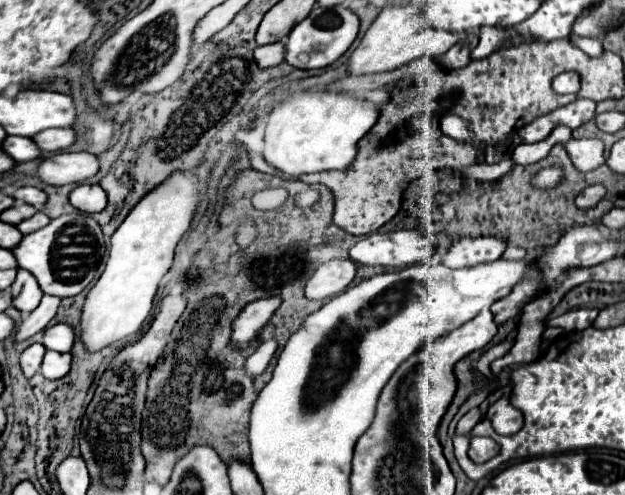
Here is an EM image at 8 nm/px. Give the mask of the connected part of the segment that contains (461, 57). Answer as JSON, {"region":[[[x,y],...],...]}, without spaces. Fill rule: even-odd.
{"region":[[[458,43],[458,45],[454,45],[452,49],[448,49],[444,55],[440,55],[436,61],[442,65],[442,67],[464,67],[464,65],[468,65],[470,63],[470,49],[466,47],[466,45],[462,45],[462,43]]]}

